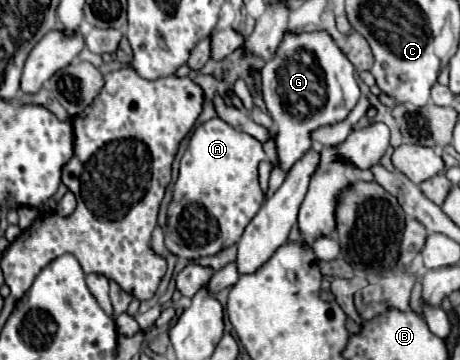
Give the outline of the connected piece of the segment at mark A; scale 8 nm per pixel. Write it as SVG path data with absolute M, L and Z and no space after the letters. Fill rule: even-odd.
M213 117L199 127L193 129L189 147L181 157L179 165L179 177L173 187L173 199L167 209L167 225L165 225L165 247L179 259L201 259L209 255L217 255L225 247L231 247L239 241L243 229L247 223L255 217L263 203L263 191L259 187L259 173L257 167L265 159L263 145L239 131L233 129L229 123L225 123L221 117Z

